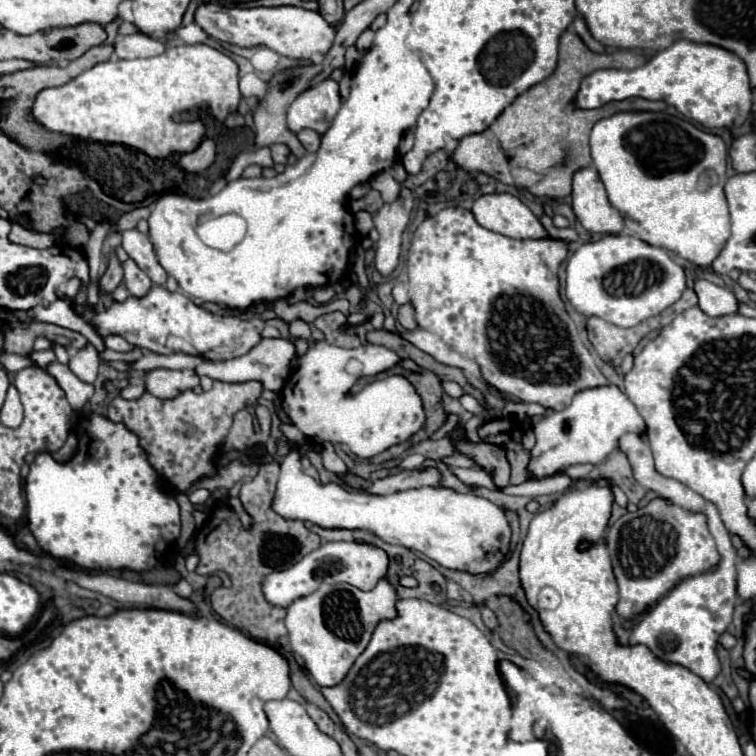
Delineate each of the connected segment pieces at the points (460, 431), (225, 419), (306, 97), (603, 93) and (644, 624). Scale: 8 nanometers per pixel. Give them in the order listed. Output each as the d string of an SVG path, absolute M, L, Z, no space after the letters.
M456 426L452 432L452 444L456 452L462 452L476 460L480 468L484 468L496 486L508 486L510 482L510 464L506 462L506 450L502 446L490 446L488 442L470 442L466 438L464 426Z
M216 380L208 392L194 394L192 390L186 390L172 400L154 398L146 392L138 400L114 396L108 404L108 418L114 422L124 422L140 438L140 446L146 450L154 470L176 490L188 492L198 480L216 476L214 456L232 426L232 416L238 410L256 404L260 394L260 382L230 384Z
M328 78L306 92L302 92L288 108L288 128L298 134L304 128L312 128L318 134L326 132L330 126L330 118L338 114L342 106L342 98L338 92L338 82Z
M690 40L674 42L670 48L660 50L648 64L634 70L596 70L582 80L580 92L570 108L600 108L606 102L632 96L664 100L706 128L738 128L748 120L752 108L752 90L742 58L730 54L730 50L722 50L722 46L696 44Z
M708 502L704 512L708 516L708 528L720 550L718 568L702 572L698 576L690 576L678 586L674 586L674 590L670 590L660 602L656 602L646 612L642 622L632 630L630 644L646 644L658 658L672 664L680 664L710 684L720 672L720 662L716 658L718 636L730 626L734 614L738 556L734 554L730 534L726 532L714 504Z

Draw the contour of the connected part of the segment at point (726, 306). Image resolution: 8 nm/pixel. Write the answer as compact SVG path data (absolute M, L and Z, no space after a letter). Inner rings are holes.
M704 278L696 280L694 290L698 294L698 306L712 318L720 318L720 316L728 316L728 314L738 312L740 304L738 304L732 290L716 286Z

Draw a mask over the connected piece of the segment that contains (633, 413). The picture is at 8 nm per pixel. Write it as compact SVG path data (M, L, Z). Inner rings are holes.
M614 384L582 390L566 410L552 412L534 424L536 446L530 450L530 474L534 474L534 480L544 480L558 470L566 470L566 466L600 464L626 432L642 436L644 422L636 406Z

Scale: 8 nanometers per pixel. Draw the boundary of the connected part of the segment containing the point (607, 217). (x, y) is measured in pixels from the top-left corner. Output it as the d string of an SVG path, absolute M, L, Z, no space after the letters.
M592 164L574 174L572 210L588 232L618 234L624 228L624 218L608 202L604 184Z

